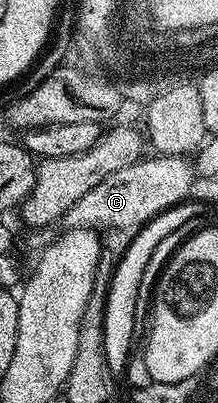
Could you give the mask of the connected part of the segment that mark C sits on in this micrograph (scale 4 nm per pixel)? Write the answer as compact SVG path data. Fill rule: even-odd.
M166 154L149 157L142 157L141 161L127 168L119 168L119 172L111 172L107 180L95 184L87 196L82 196L78 202L71 204L63 219L64 225L71 230L78 230L82 226L98 232L132 231L144 226L164 210L184 203L190 197L189 189L193 186L193 178L195 179L194 163L185 156Z

